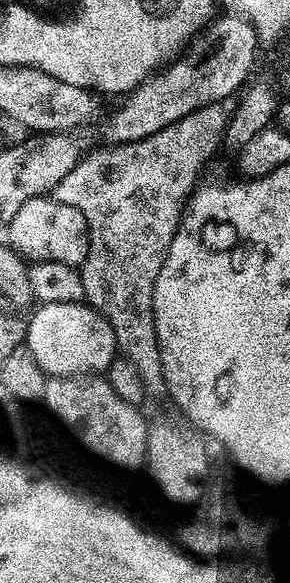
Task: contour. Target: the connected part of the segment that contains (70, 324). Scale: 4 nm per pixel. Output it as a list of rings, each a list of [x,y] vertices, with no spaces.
[[[45,302],[37,305],[31,314],[32,319],[29,317],[26,322],[26,345],[30,352],[34,352],[34,360],[38,360],[38,368],[42,368],[49,376],[104,372],[107,371],[109,364],[118,357],[112,323],[104,315],[99,314],[94,307],[84,302],[63,302],[62,304]]]

